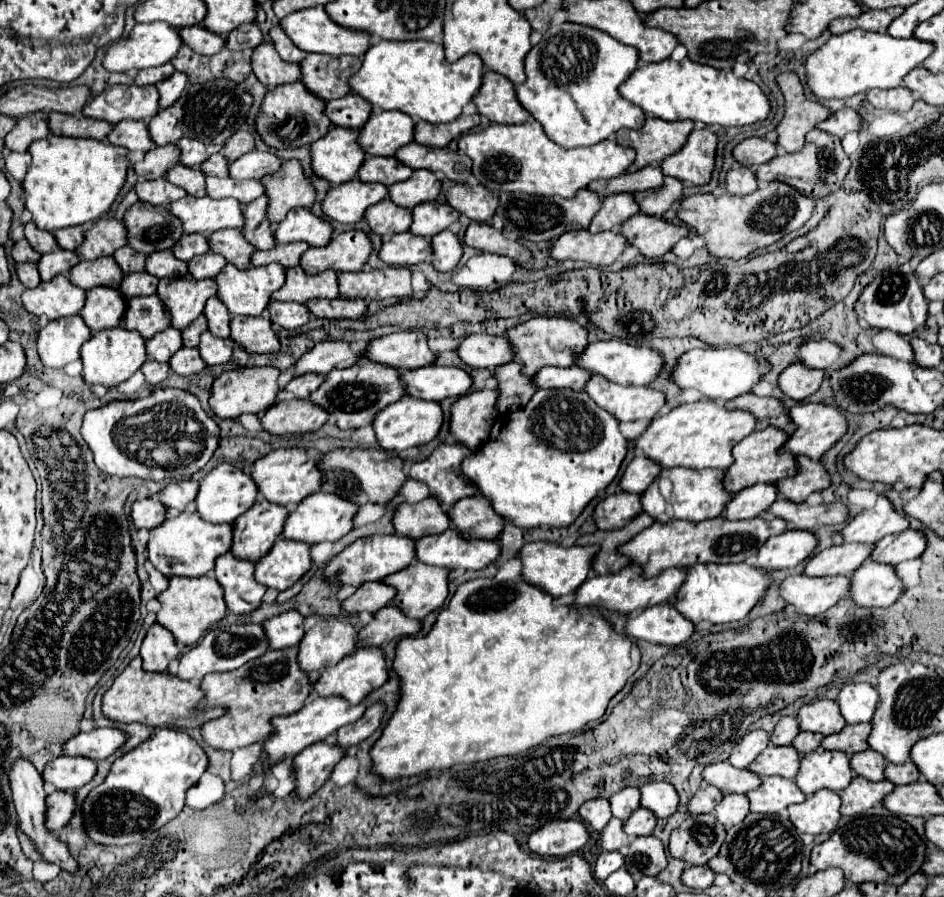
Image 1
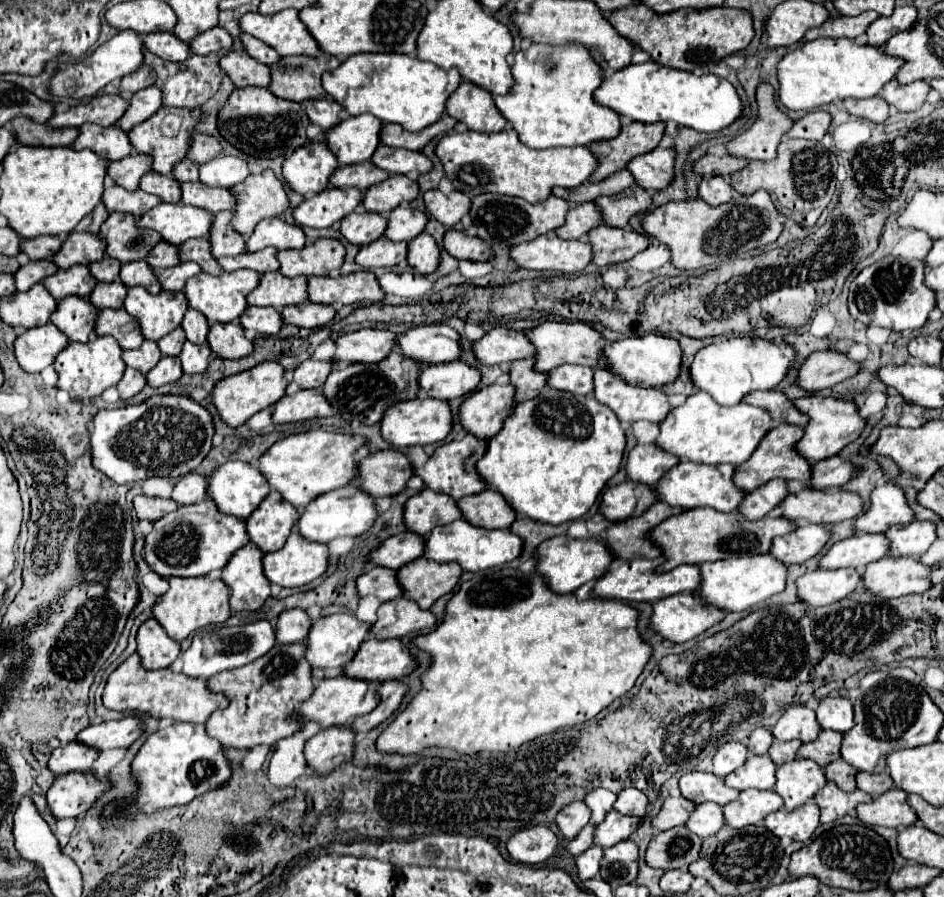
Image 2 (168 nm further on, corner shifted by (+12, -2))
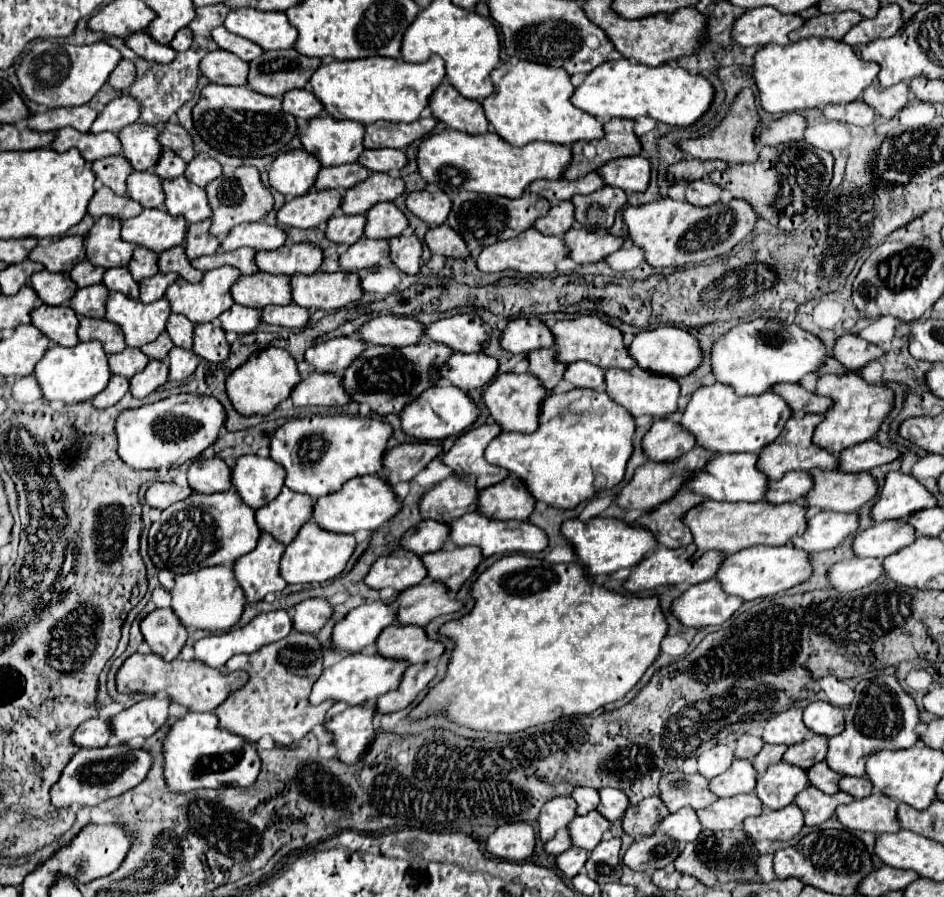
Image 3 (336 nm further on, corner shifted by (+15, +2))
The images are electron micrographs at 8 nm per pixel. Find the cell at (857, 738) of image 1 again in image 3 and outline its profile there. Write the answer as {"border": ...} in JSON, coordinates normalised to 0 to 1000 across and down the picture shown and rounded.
{"border":[[[860,821],[858,825],[852,823],[850,827],[837,832],[828,847],[835,849],[835,852],[841,852],[850,858],[856,858],[858,854],[862,854],[864,849],[871,849],[873,847],[873,841],[877,838],[877,823],[869,823],[869,821]]]}

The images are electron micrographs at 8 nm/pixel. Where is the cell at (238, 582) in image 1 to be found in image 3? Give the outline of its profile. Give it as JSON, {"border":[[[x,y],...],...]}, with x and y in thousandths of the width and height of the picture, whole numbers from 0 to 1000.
{"border":[[[278,595],[273,609],[248,627],[248,640],[263,671],[278,669],[284,660],[299,660],[305,649],[297,642],[297,622],[303,609],[288,595]]]}

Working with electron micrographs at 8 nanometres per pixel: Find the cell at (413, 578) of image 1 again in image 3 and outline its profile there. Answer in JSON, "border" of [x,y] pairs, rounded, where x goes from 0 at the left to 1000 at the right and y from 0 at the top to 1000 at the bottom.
{"border":[[[475,609],[447,620],[453,642],[470,649],[477,660],[485,660],[489,651],[504,638],[513,624],[506,609]]]}

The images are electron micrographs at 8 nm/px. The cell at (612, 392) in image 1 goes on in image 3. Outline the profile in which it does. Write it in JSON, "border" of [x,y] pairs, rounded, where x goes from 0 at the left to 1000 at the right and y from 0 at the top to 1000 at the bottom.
{"border":[[[672,408],[669,412],[642,412],[642,437],[646,439],[648,446],[659,450],[672,466],[686,462],[701,466],[706,462],[716,459],[716,446],[720,439],[720,430],[714,421],[701,419],[701,417],[691,417],[686,412],[680,412]]]}

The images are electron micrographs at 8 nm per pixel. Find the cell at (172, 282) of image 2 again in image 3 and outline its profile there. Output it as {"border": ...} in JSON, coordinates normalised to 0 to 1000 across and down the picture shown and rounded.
{"border":[[[165,305],[161,310],[155,310],[153,314],[148,314],[148,337],[157,339],[157,337],[163,337],[167,332],[174,330],[174,323],[186,314],[189,305]]]}

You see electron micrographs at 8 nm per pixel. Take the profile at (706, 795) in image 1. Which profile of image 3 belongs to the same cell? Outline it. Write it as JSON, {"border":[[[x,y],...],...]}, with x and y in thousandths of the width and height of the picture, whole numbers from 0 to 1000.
{"border":[[[684,890],[674,899],[667,899],[659,912],[659,925],[669,934],[689,932],[695,921],[703,914],[708,903],[703,903],[703,896],[699,890]]]}

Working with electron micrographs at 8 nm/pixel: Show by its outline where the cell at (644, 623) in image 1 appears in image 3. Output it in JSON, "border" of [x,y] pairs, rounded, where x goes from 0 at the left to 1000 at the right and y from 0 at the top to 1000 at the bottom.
{"border":[[[754,644],[731,653],[714,671],[712,682],[727,698],[763,698],[786,676],[786,671],[786,667],[769,662],[765,651]]]}

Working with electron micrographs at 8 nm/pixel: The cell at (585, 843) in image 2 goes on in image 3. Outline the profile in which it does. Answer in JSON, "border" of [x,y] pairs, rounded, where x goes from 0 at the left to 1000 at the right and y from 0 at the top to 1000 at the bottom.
{"border":[[[597,923],[589,928],[589,934],[581,936],[581,939],[576,941],[576,948],[578,948],[581,952],[585,952],[585,954],[591,954],[593,950],[597,950],[597,948],[602,948],[602,945],[604,945],[604,943],[602,943],[602,928],[600,928]]]}

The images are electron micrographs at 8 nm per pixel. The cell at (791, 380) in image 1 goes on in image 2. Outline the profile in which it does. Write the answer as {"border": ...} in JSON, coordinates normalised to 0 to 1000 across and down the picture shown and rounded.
{"border":[[[861,392],[849,408],[842,421],[842,430],[861,439],[865,435],[878,433],[895,421],[901,421],[910,412],[910,406],[899,401],[889,392]]]}

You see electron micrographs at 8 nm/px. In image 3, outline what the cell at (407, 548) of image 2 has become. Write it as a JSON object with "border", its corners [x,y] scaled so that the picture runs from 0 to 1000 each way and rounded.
{"border":[[[447,580],[445,584],[430,593],[430,598],[426,600],[426,611],[436,613],[443,620],[449,620],[453,615],[466,613],[475,604],[475,598],[477,598],[475,584],[462,580]]]}

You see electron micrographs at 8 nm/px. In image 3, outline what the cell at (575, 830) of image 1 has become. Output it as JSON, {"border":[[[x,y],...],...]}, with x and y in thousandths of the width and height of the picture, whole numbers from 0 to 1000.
{"border":[[[555,916],[532,919],[515,934],[515,948],[532,959],[551,961],[564,954],[568,941],[566,923]]]}

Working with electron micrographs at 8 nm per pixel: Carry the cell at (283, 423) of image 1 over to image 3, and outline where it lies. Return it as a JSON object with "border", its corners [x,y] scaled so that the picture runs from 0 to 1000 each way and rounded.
{"border":[[[331,415],[307,439],[311,453],[364,453],[373,444],[358,417]]]}

